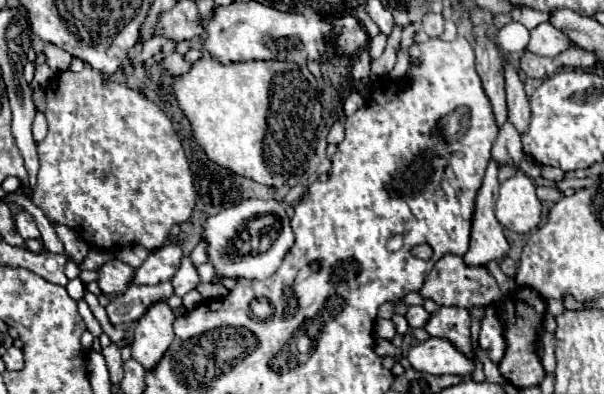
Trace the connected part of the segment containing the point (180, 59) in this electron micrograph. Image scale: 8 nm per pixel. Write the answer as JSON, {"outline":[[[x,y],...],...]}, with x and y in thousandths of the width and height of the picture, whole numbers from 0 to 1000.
{"outline":[[[288,132],[288,137],[281,137],[281,142],[272,152],[272,173],[275,173],[278,188],[298,193],[298,188],[308,188],[308,183],[318,173],[318,162],[305,147],[305,137]]]}

